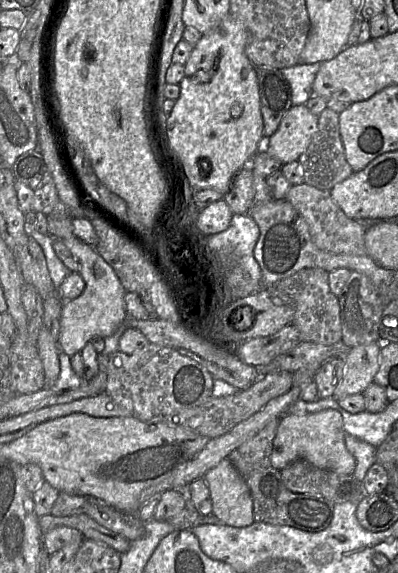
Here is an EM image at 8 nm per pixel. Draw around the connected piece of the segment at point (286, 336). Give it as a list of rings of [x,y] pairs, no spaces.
[[[291,323],[272,335],[254,338],[236,345],[233,353],[245,364],[261,367],[270,363],[278,355],[290,351],[301,342],[298,328]]]

